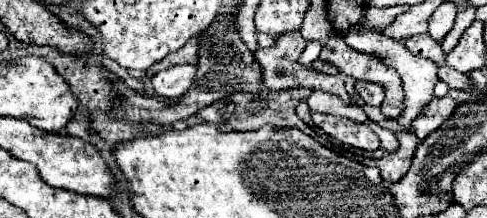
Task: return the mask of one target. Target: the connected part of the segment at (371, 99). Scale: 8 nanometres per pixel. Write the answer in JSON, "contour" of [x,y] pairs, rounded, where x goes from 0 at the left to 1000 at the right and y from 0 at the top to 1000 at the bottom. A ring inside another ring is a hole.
{"contour":[[[737,367],[737,376],[729,376],[729,422],[754,486],[782,486],[782,468],[786,468],[786,404],[778,385]]]}

